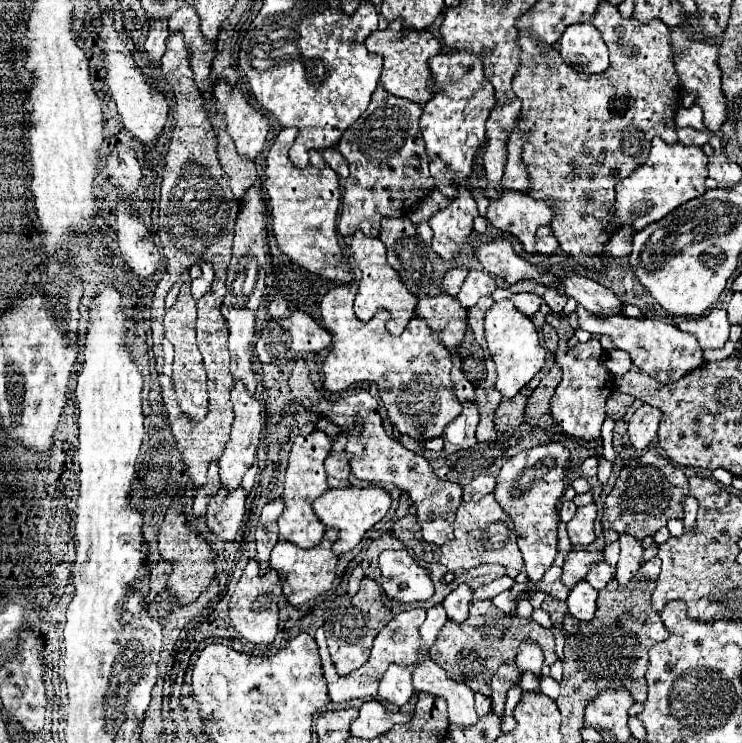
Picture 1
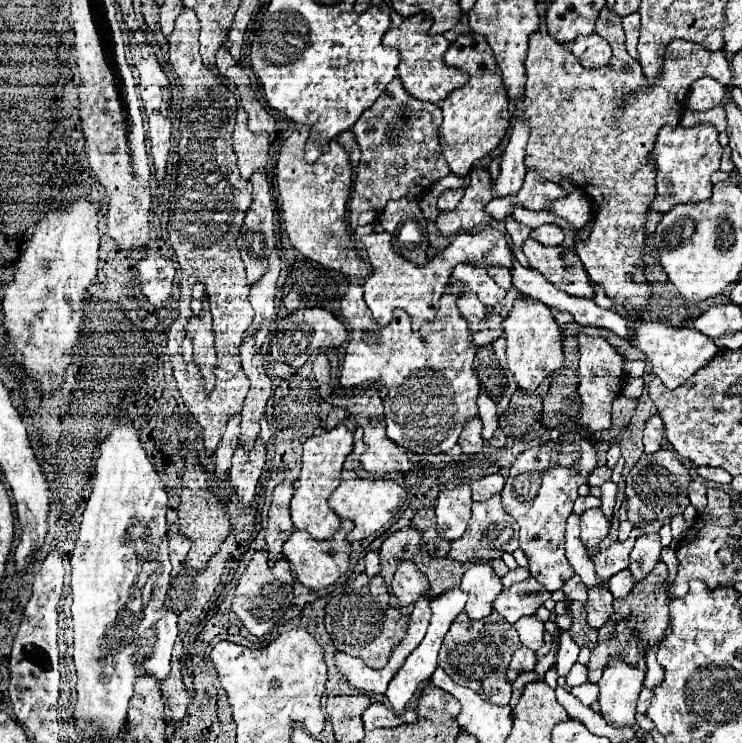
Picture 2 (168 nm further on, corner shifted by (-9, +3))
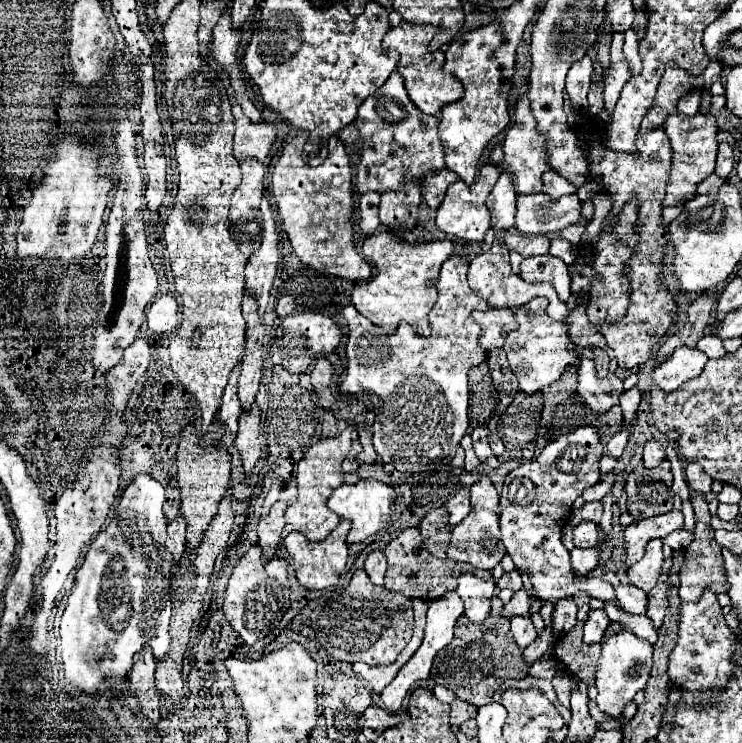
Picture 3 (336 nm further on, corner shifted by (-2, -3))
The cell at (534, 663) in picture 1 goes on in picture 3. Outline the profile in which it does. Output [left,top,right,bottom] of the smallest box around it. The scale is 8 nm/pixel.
[511,616,537,648]

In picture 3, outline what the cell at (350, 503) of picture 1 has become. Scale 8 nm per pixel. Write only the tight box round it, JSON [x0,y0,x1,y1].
[327,480,395,542]

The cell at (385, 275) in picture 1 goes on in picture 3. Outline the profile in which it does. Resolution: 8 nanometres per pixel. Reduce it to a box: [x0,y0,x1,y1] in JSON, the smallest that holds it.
[351,232,453,336]

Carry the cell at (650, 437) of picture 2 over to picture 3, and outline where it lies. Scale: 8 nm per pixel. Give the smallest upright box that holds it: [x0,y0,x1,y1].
[643,440,665,468]

